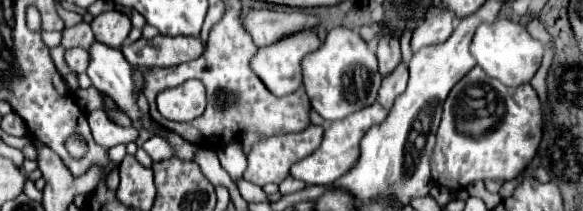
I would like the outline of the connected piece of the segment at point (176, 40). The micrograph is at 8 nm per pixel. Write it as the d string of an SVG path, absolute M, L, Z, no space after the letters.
M156 35L152 39L138 39L128 47L122 47L130 65L138 67L172 67L186 61L194 61L204 55L206 43L200 37L168 37Z

